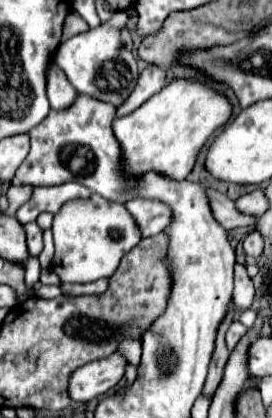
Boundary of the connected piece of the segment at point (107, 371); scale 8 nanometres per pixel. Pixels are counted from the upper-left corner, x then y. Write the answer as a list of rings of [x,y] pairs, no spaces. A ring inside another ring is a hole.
[[[119,351],[79,367],[69,381],[71,399],[91,401],[93,397],[105,395],[107,391],[115,389],[121,383],[121,379],[125,377],[125,367],[127,359]]]

